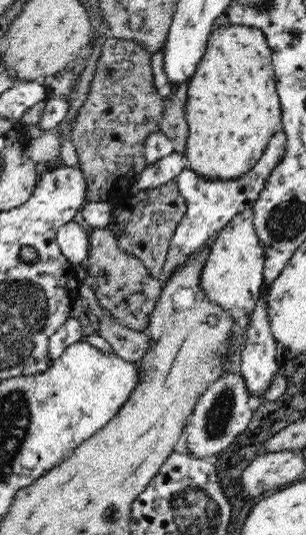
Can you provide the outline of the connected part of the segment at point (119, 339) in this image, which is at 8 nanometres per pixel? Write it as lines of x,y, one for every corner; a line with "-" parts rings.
80,283
78,290
85,305
97,318
97,333
109,342
113,352
129,362
139,362
139,358
147,352
149,335
145,335
142,331
130,329
111,316
110,310
105,310
101,306
93,287

